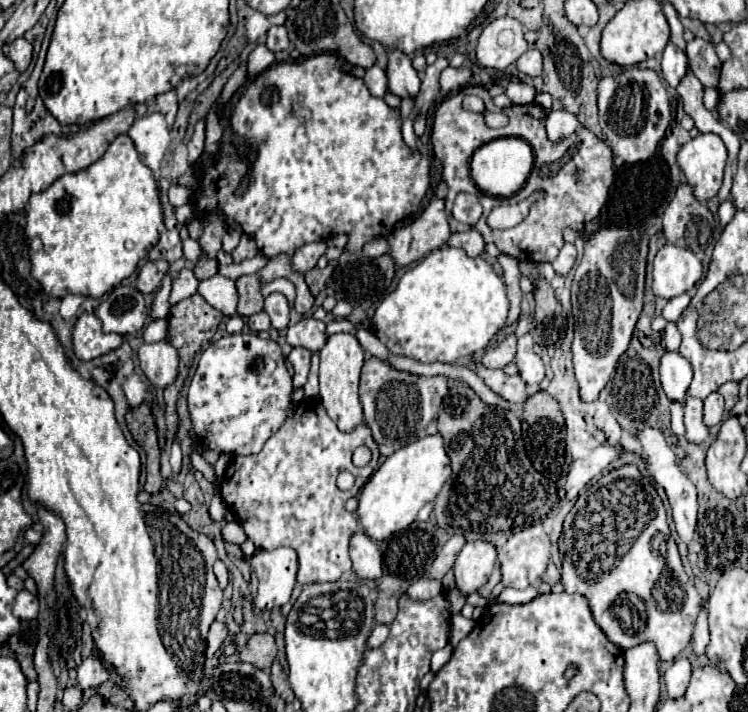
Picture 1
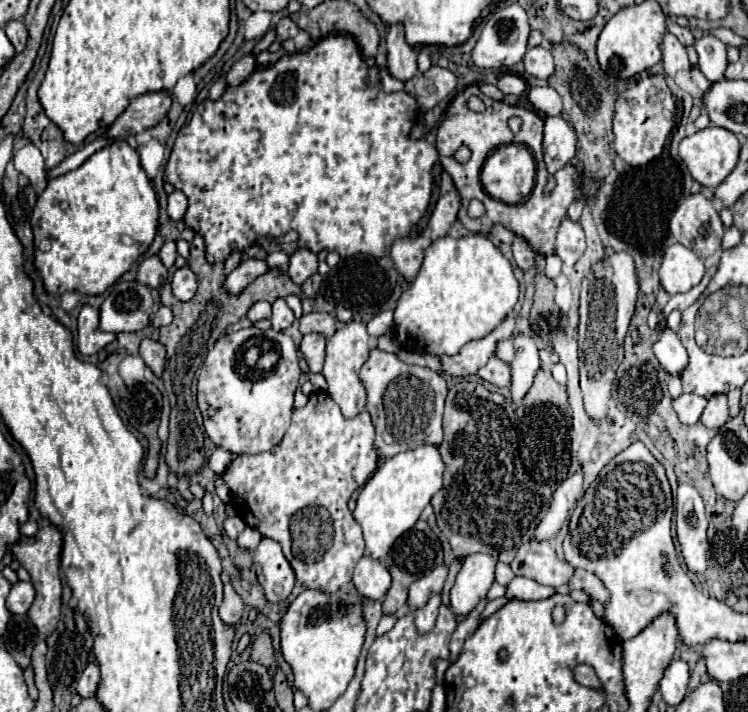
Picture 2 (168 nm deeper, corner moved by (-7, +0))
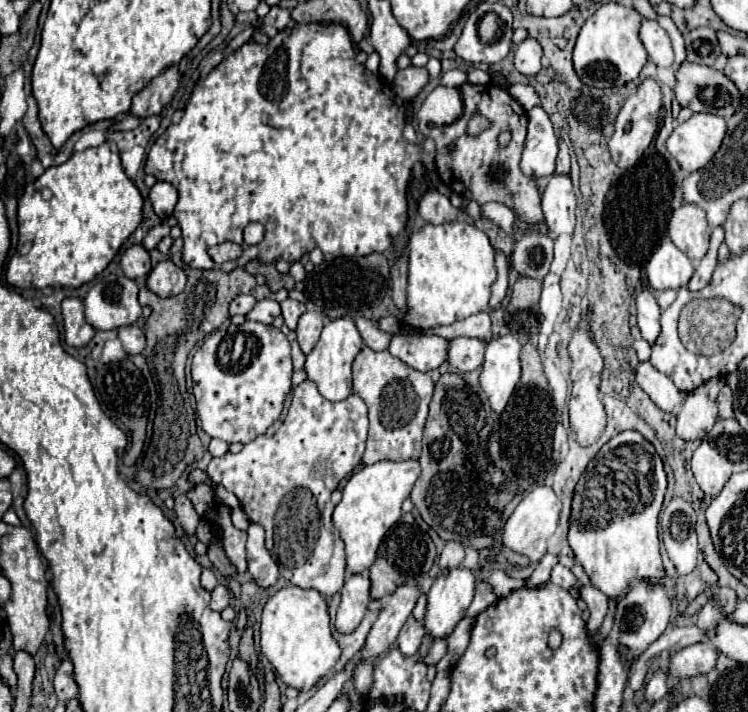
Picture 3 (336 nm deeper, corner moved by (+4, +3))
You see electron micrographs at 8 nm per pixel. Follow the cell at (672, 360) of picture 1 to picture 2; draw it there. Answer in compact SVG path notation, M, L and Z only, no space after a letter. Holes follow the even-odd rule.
M664 328L660 332L658 342L654 344L654 354L662 368L672 376L680 376L684 372L684 366L688 366L688 352L684 350L678 334L674 334L670 328Z

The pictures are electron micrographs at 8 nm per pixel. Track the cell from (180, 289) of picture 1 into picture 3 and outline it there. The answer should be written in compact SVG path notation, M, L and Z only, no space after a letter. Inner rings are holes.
M165 259L165 261L159 261L149 271L149 275L145 279L145 287L165 299L165 297L179 295L185 287L185 281L187 281L187 277L185 277L183 269L175 267L171 259Z

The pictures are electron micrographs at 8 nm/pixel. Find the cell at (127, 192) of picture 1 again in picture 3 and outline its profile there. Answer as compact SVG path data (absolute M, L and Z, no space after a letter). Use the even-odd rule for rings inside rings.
M109 143L75 151L63 165L49 167L19 199L19 245L31 243L27 255L13 255L5 279L19 289L81 287L99 275L141 223L143 199L125 175L119 153Z

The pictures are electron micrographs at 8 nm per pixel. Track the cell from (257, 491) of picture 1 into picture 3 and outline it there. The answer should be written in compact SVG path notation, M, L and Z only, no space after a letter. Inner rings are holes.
M303 381L295 387L295 395L289 405L287 417L271 437L265 435L257 437L245 443L245 447L239 453L227 451L221 457L213 457L207 467L207 473L213 479L213 483L233 491L241 501L241 507L245 509L249 519L265 527L265 545L273 553L281 575L297 587L317 589L323 597L339 593L345 579L343 541L339 537L339 531L331 523L331 511L333 511L331 493L337 489L339 481L361 463L361 455L365 451L367 441L367 429L369 429L367 407L359 395L351 393L347 399L333 403L317 391L315 383Z

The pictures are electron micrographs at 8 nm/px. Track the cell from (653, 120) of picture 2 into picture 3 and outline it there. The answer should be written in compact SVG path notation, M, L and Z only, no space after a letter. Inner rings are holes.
M645 79L637 87L637 93L625 101L625 105L617 117L617 123L615 123L615 133L609 141L609 151L611 151L611 157L617 167L629 169L641 159L643 151L649 147L649 143L653 141L653 137L657 133L659 111L661 111L661 89L653 79Z

